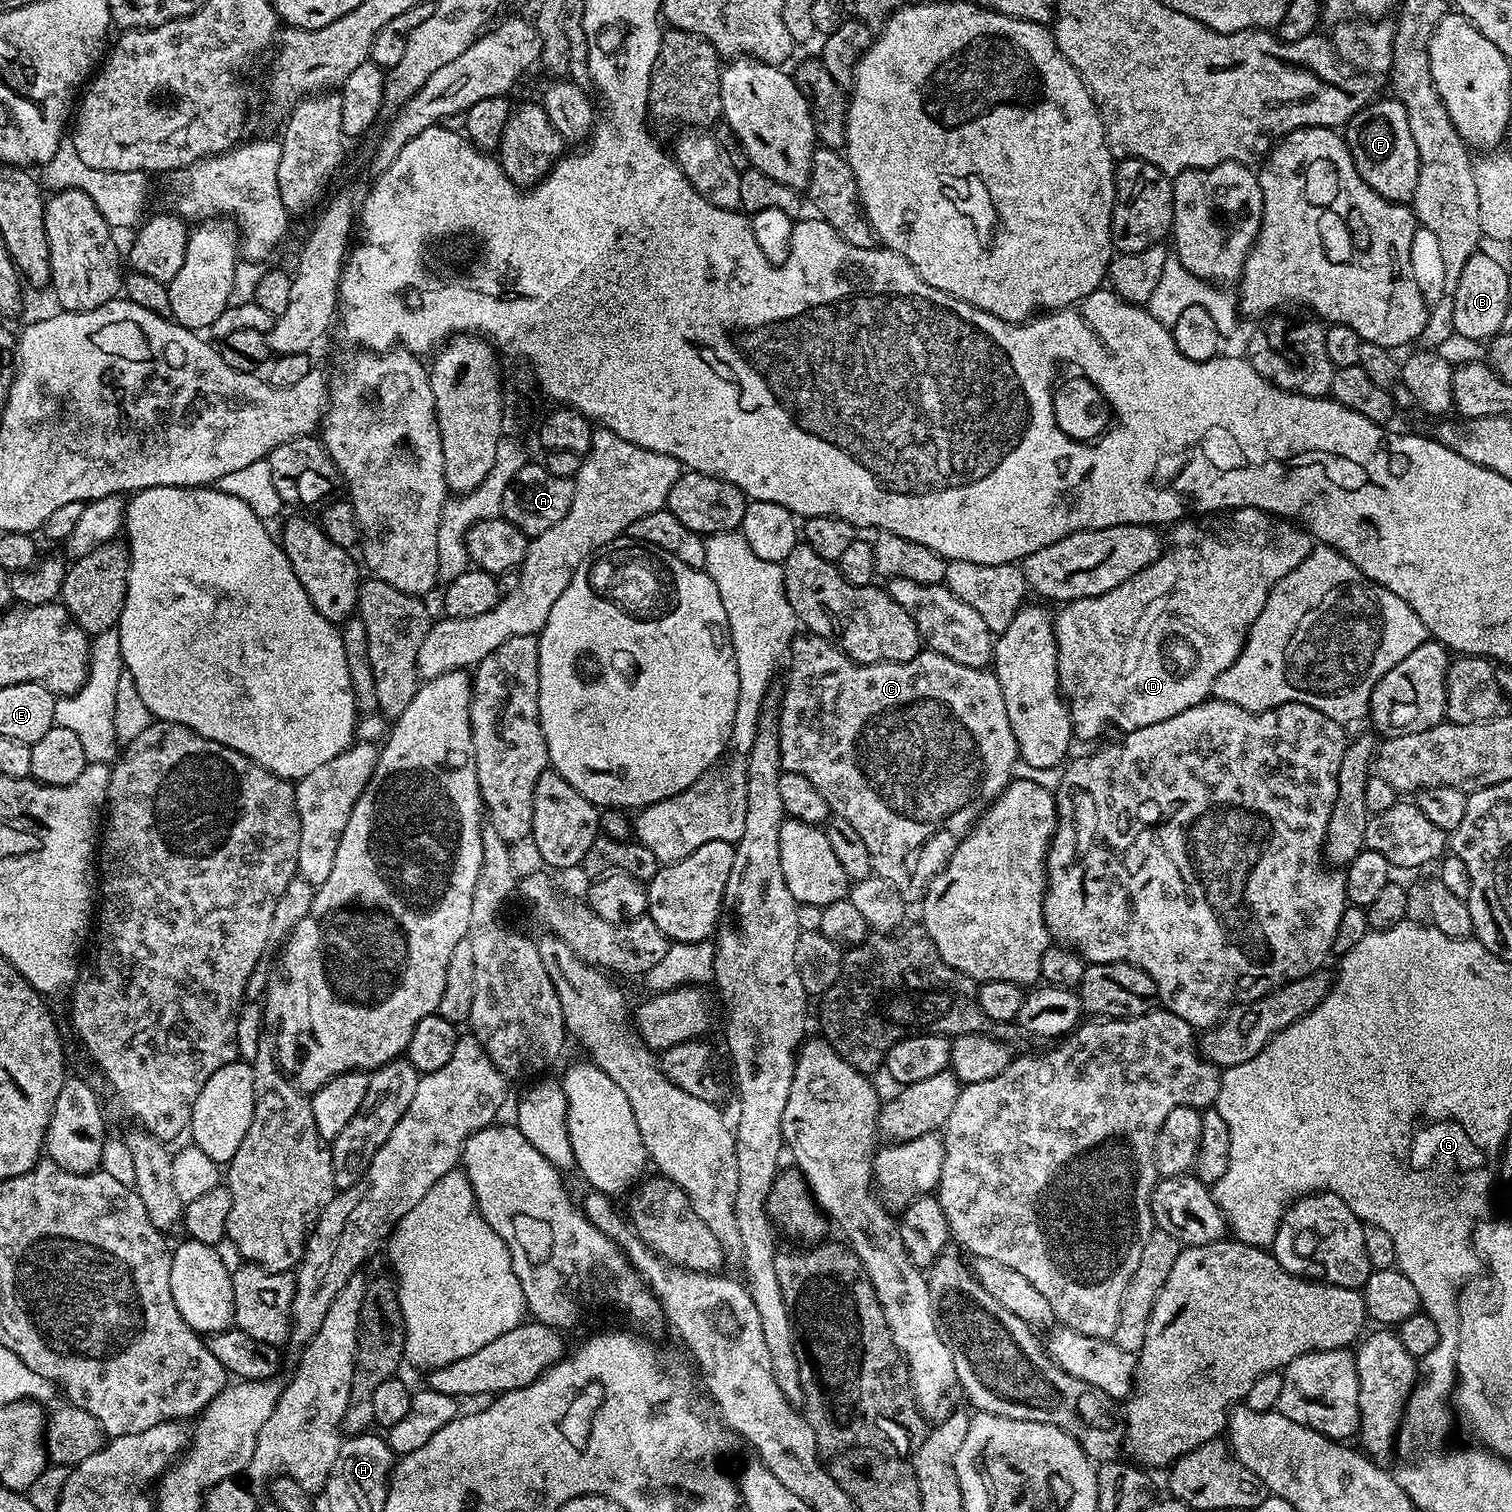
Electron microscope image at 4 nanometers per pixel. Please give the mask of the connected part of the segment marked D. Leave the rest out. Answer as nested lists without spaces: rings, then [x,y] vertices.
[[[1233,508],[1223,515],[1211,517],[1208,528],[1204,524],[1195,524],[1195,519],[1185,518],[1171,525],[1169,536],[1166,536],[1166,547],[1161,551],[1159,558],[1150,566],[1146,566],[1134,578],[1122,582],[1122,586],[1114,586],[1114,590],[1106,590],[1106,594],[1098,594],[1081,600],[1069,600],[1064,608],[1054,616],[1056,625],[1056,645],[1058,646],[1058,682],[1060,694],[1068,706],[1072,734],[1077,741],[1096,740],[1108,724],[1120,728],[1121,733],[1133,732],[1142,726],[1154,726],[1154,722],[1166,722],[1166,718],[1174,718],[1174,714],[1182,714],[1190,706],[1200,704],[1212,696],[1212,687],[1222,674],[1236,661],[1238,654],[1244,649],[1244,637],[1248,629],[1262,614],[1262,606],[1266,606],[1266,598],[1270,590],[1274,590],[1276,583],[1286,574],[1290,574],[1304,561],[1314,547],[1314,540],[1305,529],[1297,526],[1293,521],[1271,516],[1257,508]]]

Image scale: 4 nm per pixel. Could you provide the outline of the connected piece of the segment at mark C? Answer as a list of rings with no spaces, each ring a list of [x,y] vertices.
[[[797,634],[792,637],[786,666],[787,664],[788,685],[783,685],[780,698],[781,769],[802,774],[802,778],[810,778],[818,794],[826,798],[829,809],[846,822],[850,822],[850,826],[858,830],[862,842],[866,842],[866,850],[870,850],[873,873],[890,882],[890,886],[894,886],[894,890],[898,890],[905,901],[919,901],[928,889],[932,877],[938,875],[946,866],[950,854],[954,854],[960,840],[976,823],[978,809],[990,807],[1002,795],[1006,785],[1014,779],[1012,767],[1018,763],[1016,739],[1014,730],[1010,730],[1010,718],[1006,718],[1006,698],[1002,698],[1002,686],[998,686],[995,671],[962,666],[962,662],[954,662],[954,658],[931,650],[921,650],[913,660],[897,664],[856,664],[842,649],[835,648],[826,638],[811,634]]]

